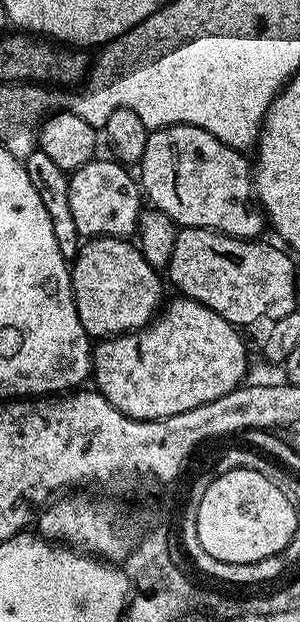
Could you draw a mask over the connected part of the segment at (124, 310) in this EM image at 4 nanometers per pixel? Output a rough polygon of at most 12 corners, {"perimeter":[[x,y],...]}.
{"perimeter":[[127,238],[71,260],[89,337],[139,331],[165,302],[161,272]]}

